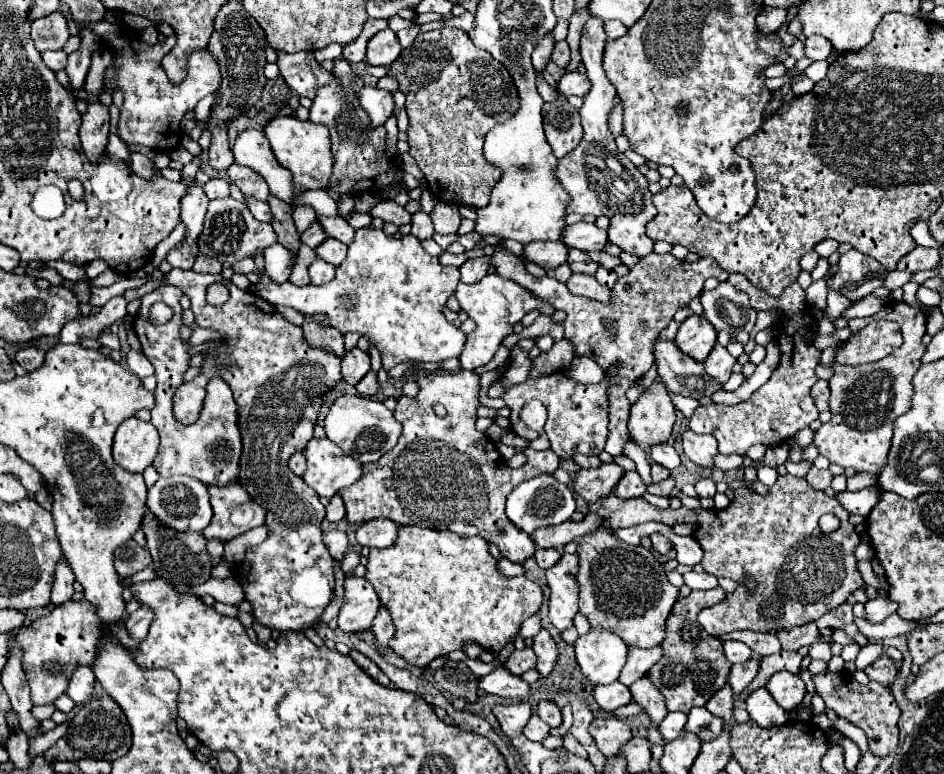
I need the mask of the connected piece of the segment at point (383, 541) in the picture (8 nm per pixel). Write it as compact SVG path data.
M385 517L371 519L359 525L357 543L363 547L389 547L397 539L397 525Z

